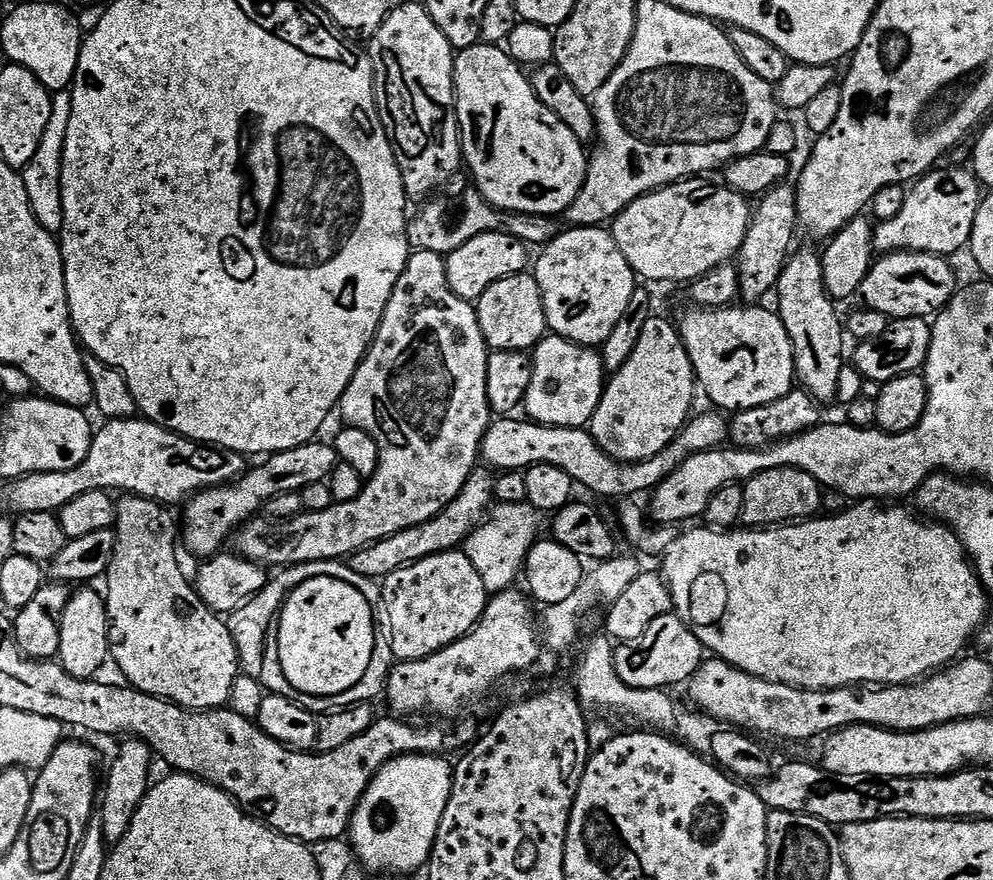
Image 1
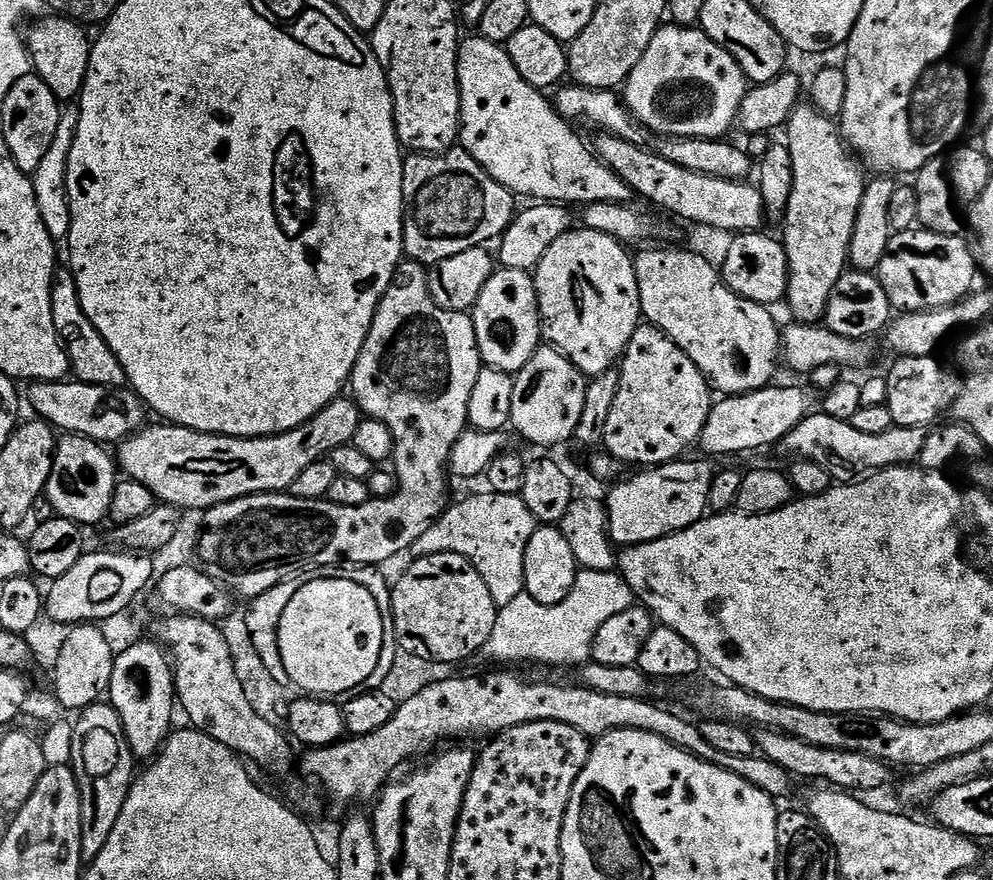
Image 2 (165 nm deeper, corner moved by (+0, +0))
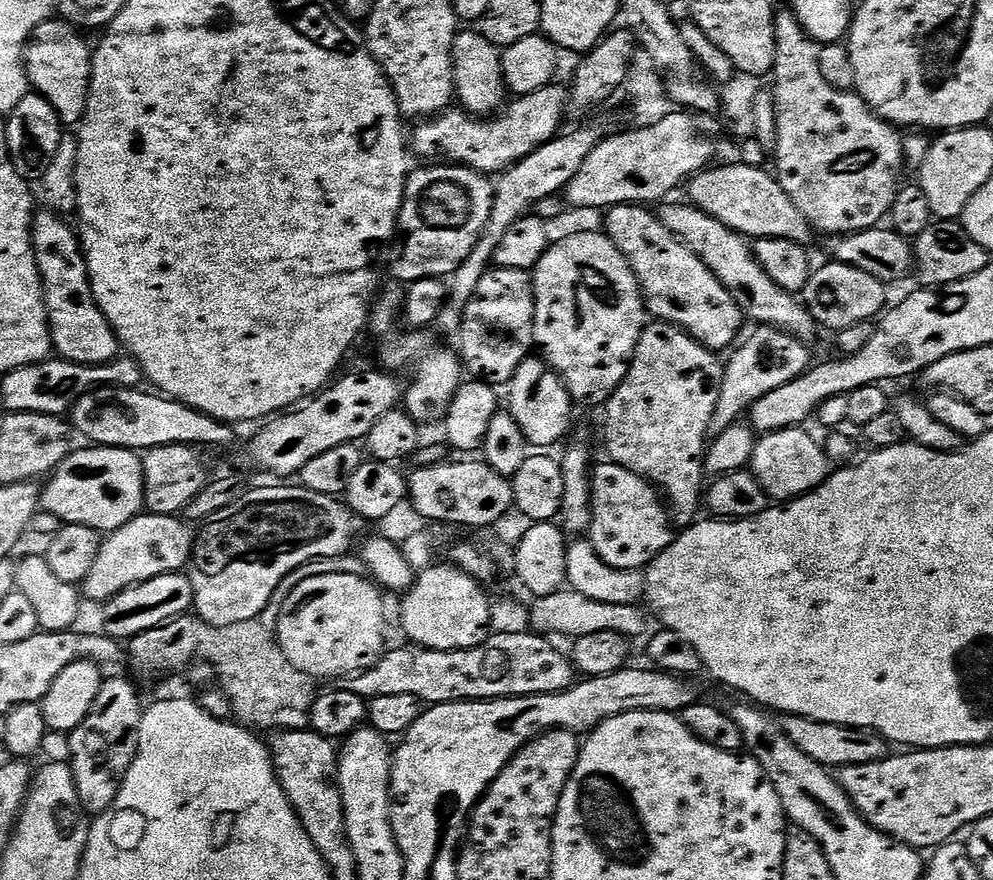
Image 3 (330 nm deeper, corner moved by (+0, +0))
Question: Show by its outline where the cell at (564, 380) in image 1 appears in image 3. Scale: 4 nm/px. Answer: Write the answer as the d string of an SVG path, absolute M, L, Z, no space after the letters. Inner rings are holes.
M529 356L525 359L520 364L518 370L512 375L512 379L508 383L508 390L510 390L508 400L506 396L507 405L508 402L510 404L508 405L508 411L515 421L518 422L519 426L521 426L524 437L526 437L531 447L538 450L549 449L546 447L554 445L567 434L572 408L574 409L574 402L563 380L549 369L541 357Z

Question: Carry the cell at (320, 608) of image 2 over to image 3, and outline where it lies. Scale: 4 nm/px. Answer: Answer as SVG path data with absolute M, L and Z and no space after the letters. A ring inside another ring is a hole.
M322 574L306 578L282 606L274 635L280 641L280 649L288 661L298 670L331 681L337 677L351 677L367 671L380 659L386 648L386 623L384 624L384 600L381 589L371 579L354 574Z

